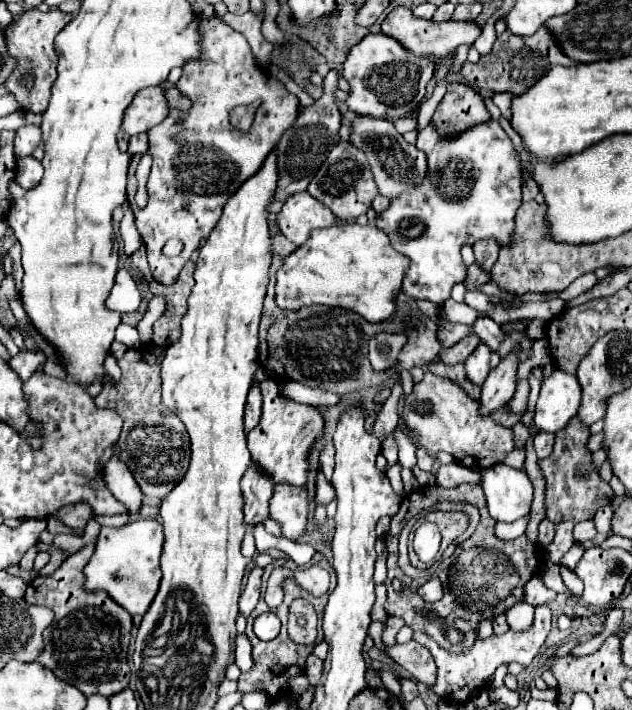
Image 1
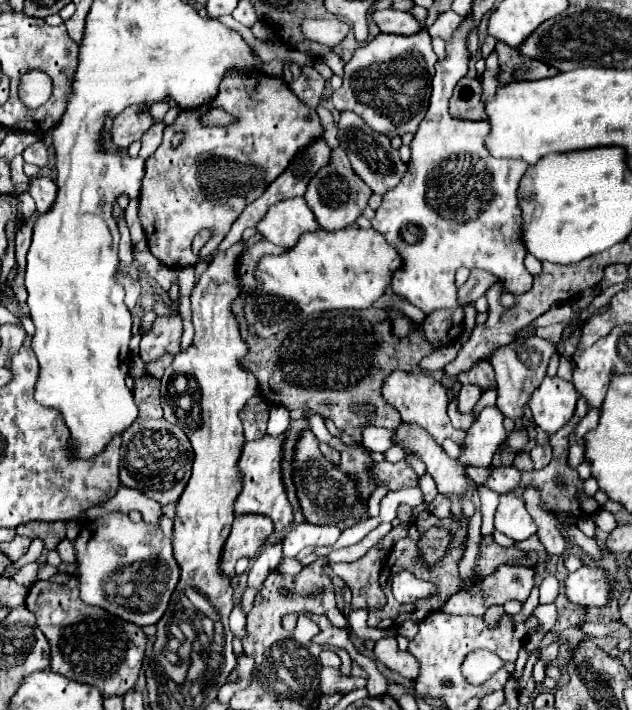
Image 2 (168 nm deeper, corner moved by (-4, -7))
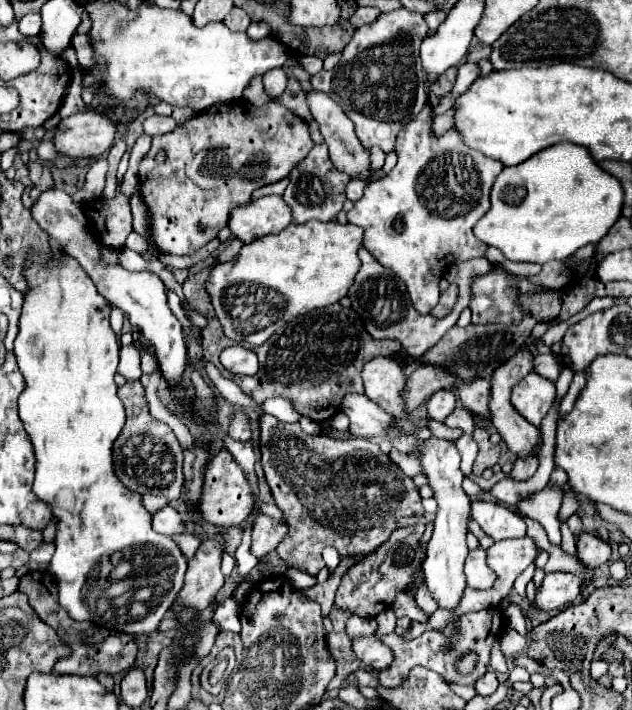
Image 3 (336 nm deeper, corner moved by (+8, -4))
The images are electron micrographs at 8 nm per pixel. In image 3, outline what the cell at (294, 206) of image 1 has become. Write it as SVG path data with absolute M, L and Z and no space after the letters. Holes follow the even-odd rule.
M280 195L260 197L242 207L236 207L230 215L228 227L232 235L250 243L264 235L274 235L292 223L292 209Z

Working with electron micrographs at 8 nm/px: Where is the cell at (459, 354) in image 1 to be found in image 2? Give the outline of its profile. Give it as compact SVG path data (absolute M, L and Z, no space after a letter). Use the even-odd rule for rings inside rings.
M490 362L484 364L476 364L476 368L472 368L472 372L464 372L464 376L458 376L458 380L462 384L476 384L482 390L490 390L496 386L494 380L494 368Z

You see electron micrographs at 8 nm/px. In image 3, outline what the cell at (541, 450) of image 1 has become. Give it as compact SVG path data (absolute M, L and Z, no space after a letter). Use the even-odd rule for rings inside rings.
M526 457L526 459L516 459L514 469L512 469L512 477L516 481L526 481L530 479L538 469L538 459L536 457Z

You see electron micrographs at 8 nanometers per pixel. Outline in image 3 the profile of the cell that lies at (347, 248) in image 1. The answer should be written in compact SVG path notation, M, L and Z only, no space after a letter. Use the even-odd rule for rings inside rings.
M310 221L304 225L292 223L276 235L266 235L244 245L234 259L232 271L230 263L220 263L212 269L210 279L206 283L206 289L212 297L212 305L216 309L216 317L224 327L224 335L238 343L246 341L250 345L262 345L286 321L304 315L312 309L338 303L342 297L348 295L348 289L352 287L354 277L360 269L358 249L362 247L362 241L364 229L360 229L358 225L340 225L338 221Z

